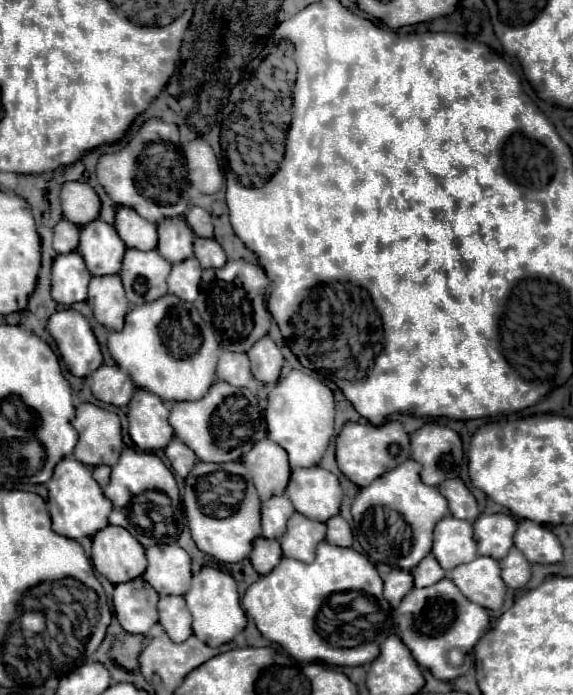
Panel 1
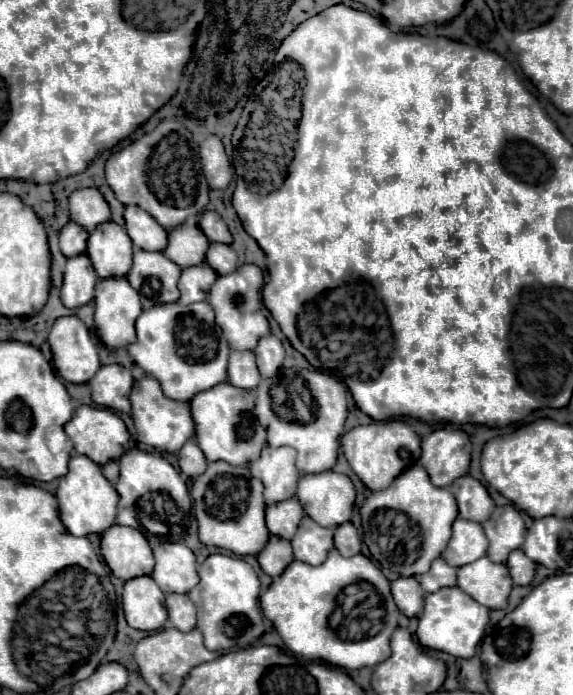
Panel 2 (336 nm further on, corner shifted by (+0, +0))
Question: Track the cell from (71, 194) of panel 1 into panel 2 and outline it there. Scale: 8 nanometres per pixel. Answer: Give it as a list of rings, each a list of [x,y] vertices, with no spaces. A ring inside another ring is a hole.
[[[82,188],[70,194],[70,218],[88,232],[94,232],[98,224],[110,220],[110,208],[98,188]]]

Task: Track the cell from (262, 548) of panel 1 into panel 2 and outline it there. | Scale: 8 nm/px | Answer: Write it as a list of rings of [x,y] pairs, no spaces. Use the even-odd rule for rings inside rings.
[[[270,536],[266,548],[258,554],[260,568],[272,578],[280,576],[292,560],[294,560],[292,558],[292,546],[288,540],[282,540],[280,536]]]

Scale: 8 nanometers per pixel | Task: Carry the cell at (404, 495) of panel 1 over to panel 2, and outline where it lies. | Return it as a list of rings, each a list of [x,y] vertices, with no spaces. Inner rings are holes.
[[[420,464],[410,466],[390,488],[368,496],[360,508],[364,544],[370,554],[400,576],[420,576],[430,570],[434,558],[442,554],[450,540],[452,522],[458,516],[458,504],[448,488],[438,488],[426,476]]]

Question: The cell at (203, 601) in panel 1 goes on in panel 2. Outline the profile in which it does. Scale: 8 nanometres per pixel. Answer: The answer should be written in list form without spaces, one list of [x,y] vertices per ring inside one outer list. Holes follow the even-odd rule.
[[[212,554],[198,566],[200,582],[188,592],[198,608],[198,630],[204,634],[208,650],[246,648],[264,634],[264,620],[258,608],[260,580],[254,568],[234,556]]]

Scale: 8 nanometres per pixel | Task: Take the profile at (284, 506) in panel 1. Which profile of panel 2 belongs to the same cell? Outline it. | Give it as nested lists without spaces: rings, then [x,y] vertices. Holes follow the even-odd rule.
[[[296,498],[284,500],[282,504],[272,504],[266,508],[266,526],[272,534],[292,540],[296,528],[304,516],[304,510]]]

